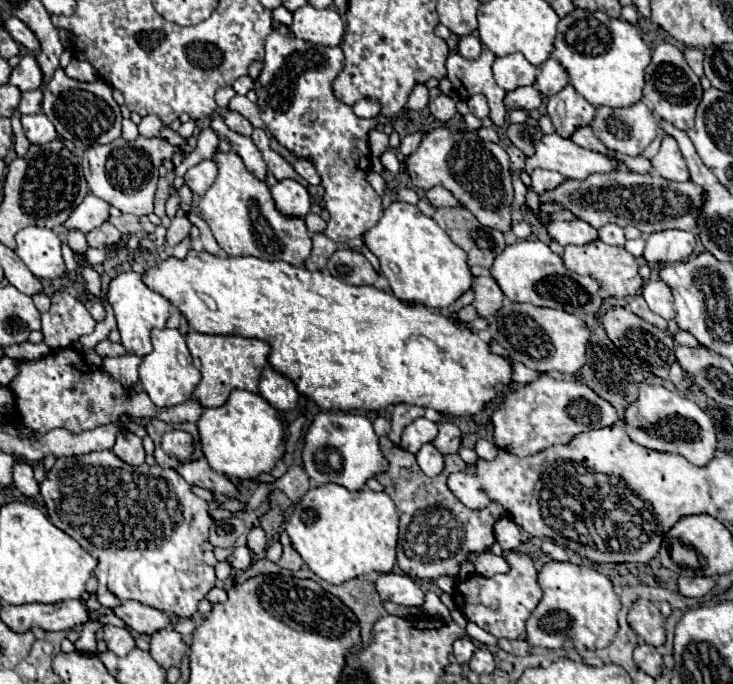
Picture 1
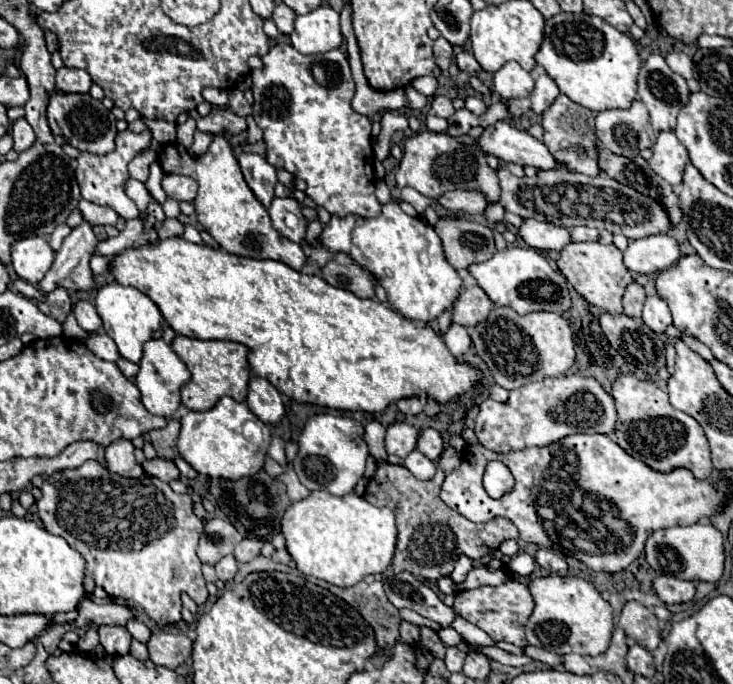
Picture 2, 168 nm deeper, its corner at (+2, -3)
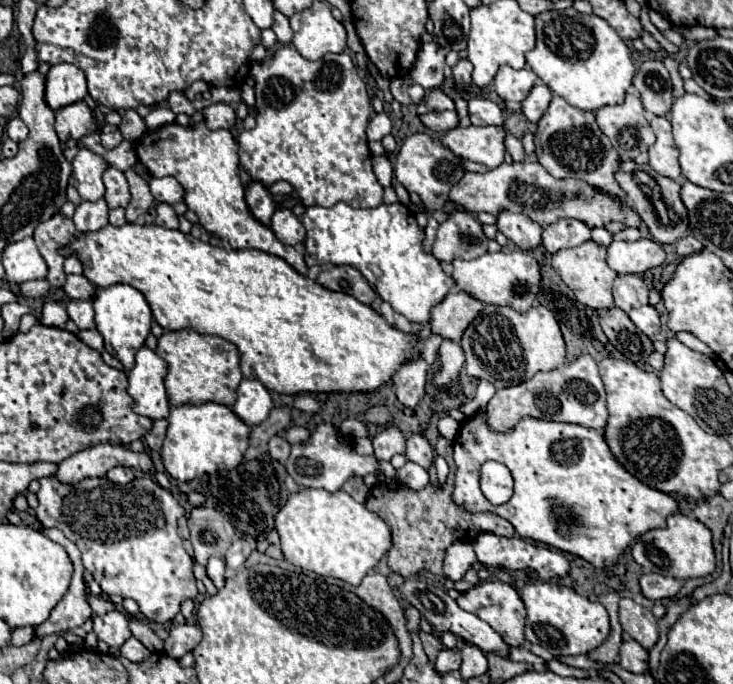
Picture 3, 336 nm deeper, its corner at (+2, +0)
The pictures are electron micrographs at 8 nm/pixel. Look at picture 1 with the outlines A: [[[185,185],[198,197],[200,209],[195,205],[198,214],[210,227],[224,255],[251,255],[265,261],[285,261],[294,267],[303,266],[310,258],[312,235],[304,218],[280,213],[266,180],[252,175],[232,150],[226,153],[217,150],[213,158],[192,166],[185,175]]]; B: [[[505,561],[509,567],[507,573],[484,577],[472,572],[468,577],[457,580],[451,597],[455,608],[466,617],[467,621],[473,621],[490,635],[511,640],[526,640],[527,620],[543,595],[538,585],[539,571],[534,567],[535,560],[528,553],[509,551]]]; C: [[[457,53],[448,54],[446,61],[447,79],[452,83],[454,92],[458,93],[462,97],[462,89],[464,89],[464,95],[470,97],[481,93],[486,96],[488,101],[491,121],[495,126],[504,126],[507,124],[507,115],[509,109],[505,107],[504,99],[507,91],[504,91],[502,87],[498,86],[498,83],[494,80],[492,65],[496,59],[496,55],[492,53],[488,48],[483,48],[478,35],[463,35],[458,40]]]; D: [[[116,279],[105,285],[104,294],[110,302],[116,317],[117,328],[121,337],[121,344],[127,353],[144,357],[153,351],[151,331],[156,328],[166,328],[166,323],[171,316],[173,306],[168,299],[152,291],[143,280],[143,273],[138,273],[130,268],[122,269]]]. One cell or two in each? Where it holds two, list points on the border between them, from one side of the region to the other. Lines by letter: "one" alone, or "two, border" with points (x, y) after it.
A: two, border (213, 157), (218, 168), (217, 174), (204, 193), (198, 197)
B: one
C: two, border (483, 48), (477, 58), (466, 58), (459, 51)
D: one

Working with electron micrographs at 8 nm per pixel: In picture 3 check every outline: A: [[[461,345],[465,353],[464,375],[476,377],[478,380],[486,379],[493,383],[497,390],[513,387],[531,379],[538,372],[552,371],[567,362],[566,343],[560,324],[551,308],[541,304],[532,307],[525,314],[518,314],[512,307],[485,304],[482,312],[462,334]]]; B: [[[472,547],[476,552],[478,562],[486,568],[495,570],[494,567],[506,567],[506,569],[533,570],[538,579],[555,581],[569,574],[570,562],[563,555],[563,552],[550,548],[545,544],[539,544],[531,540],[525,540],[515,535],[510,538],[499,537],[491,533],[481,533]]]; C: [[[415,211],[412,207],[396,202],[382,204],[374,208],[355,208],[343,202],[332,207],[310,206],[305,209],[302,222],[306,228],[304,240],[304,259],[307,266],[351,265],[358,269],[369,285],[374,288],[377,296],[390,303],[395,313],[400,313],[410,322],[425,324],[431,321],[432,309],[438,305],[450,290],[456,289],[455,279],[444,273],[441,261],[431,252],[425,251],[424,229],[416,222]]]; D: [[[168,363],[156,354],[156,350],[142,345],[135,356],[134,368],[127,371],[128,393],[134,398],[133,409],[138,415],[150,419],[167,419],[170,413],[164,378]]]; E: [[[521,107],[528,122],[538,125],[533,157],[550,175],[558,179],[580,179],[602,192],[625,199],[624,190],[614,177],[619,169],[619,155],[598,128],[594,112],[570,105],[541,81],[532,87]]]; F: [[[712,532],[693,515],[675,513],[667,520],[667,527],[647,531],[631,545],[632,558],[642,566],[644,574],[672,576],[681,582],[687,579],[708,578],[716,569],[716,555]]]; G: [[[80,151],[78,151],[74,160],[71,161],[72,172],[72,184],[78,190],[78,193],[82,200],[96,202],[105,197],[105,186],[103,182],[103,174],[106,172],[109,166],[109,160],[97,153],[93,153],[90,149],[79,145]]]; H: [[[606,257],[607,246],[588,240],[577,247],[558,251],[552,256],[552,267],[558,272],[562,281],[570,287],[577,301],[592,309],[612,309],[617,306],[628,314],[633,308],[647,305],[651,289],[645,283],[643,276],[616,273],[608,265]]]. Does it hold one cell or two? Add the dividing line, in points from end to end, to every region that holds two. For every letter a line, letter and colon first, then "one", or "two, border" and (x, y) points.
A: one
B: one
C: one
D: one
E: two, border (554, 95), (537, 121), (537, 124)
F: one
G: one
H: two, border (618, 273), (612, 284), (612, 297), (615, 305)

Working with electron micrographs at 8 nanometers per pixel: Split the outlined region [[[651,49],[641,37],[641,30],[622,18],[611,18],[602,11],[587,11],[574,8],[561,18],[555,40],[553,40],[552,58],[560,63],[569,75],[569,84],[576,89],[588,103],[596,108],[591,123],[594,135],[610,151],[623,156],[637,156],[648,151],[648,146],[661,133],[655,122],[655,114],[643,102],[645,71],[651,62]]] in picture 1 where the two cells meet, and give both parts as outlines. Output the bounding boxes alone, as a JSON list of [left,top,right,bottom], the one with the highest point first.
[[552,8,651,108],[591,100,661,156]]

